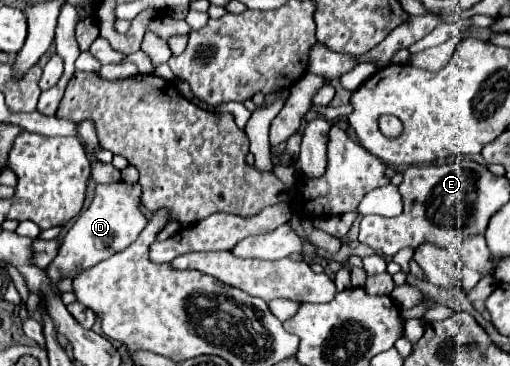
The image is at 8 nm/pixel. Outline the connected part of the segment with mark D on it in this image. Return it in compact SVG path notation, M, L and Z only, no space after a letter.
M112 182L112 184L96 184L96 188L94 188L94 198L92 198L92 202L90 202L90 206L86 208L86 212L82 212L80 216L78 216L78 220L74 222L74 226L68 230L68 234L66 234L66 238L64 238L64 242L62 242L62 246L60 246L60 252L58 252L58 256L56 256L56 260L46 268L46 272L48 272L48 276L50 276L50 280L54 282L54 286L56 286L56 282L58 282L58 278L60 276L74 276L74 272L80 272L80 270L84 270L84 268L90 268L90 266L94 266L94 264L98 264L98 262L102 262L102 260L106 260L106 258L110 258L112 254L116 254L116 252L122 252L126 246L130 246L136 238L138 238L138 234L144 230L144 226L148 224L148 218L142 214L142 200L140 200L140 184L118 184L118 182Z

